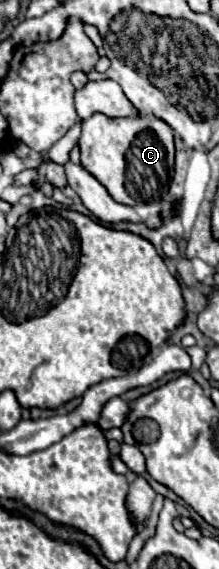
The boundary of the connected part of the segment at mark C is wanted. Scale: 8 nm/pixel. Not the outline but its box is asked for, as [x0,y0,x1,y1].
[79,113,173,205]

